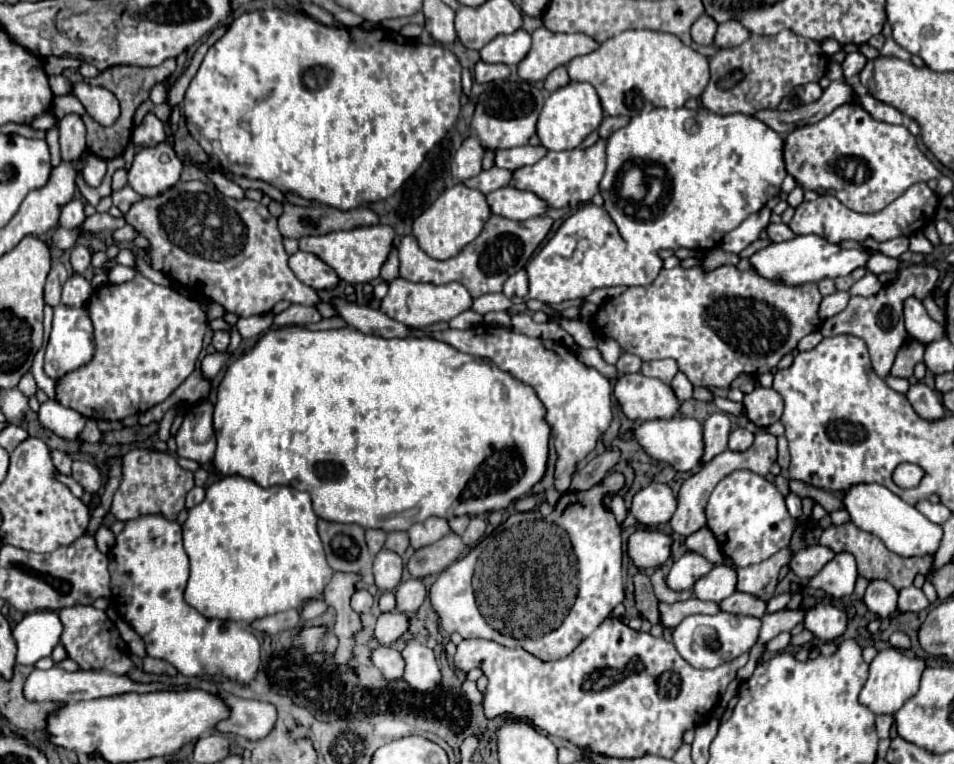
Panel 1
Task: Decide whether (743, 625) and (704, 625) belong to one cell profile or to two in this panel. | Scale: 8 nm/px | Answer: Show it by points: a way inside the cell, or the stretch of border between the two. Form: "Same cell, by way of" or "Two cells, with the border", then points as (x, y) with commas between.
Same cell, by way of (742, 634), (722, 625)

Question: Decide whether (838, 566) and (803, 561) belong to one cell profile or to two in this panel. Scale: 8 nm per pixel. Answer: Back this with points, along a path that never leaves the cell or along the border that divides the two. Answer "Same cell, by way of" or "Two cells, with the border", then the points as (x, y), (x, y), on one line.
Two cells, with the border (804, 581), (816, 576), (816, 574), (818, 574), (818, 572), (820, 572), (820, 570), (828, 562), (830, 562), (832, 558), (834, 558), (835, 553)

